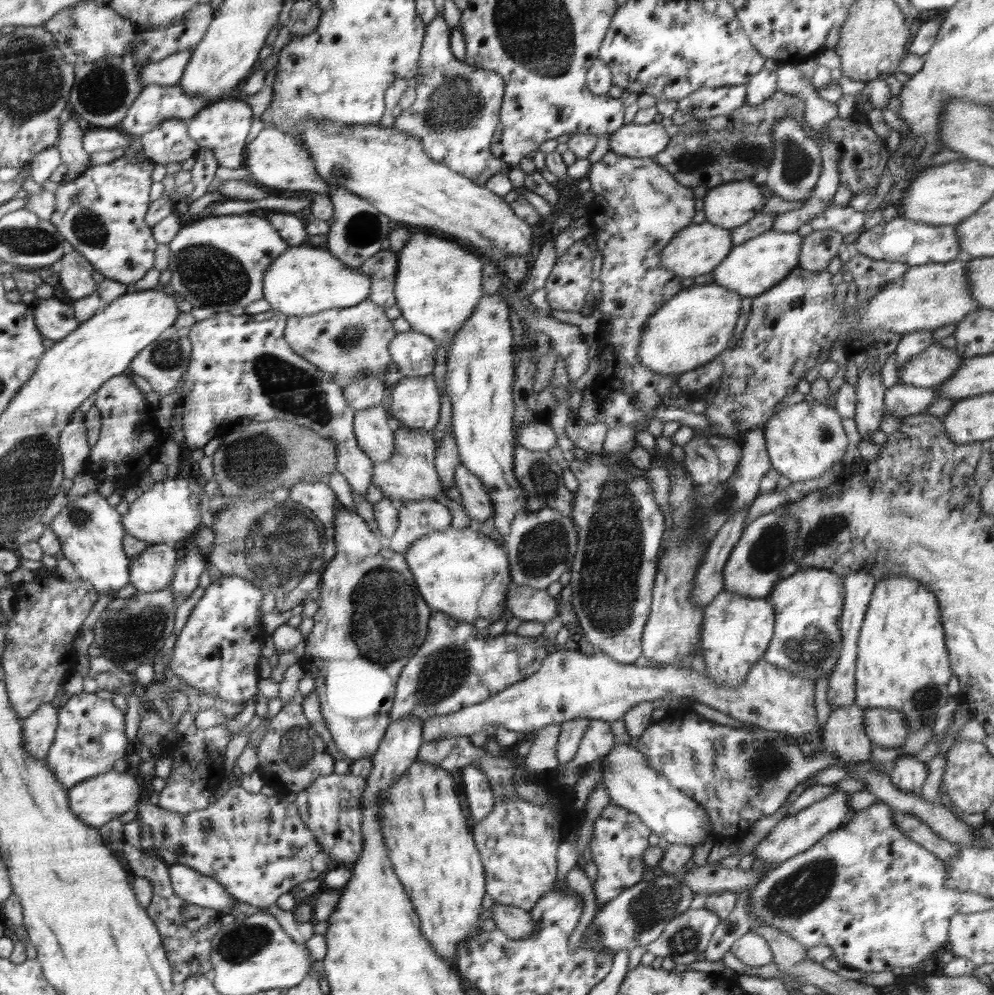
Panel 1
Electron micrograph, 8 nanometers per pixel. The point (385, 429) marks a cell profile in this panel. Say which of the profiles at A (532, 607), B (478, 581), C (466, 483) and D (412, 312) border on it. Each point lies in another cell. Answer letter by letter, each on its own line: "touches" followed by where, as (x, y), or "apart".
A: apart
B: apart
C: apart
D: apart

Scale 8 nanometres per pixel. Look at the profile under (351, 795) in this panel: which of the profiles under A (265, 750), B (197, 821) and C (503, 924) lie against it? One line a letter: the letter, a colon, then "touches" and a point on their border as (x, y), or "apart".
A: touches (314, 782)
B: touches (315, 836)
C: apart

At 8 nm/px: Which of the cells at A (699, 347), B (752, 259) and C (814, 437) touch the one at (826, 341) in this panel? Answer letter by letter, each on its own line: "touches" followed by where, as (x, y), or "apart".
A: touches (703, 363)
B: touches (777, 282)
C: touches (769, 417)

